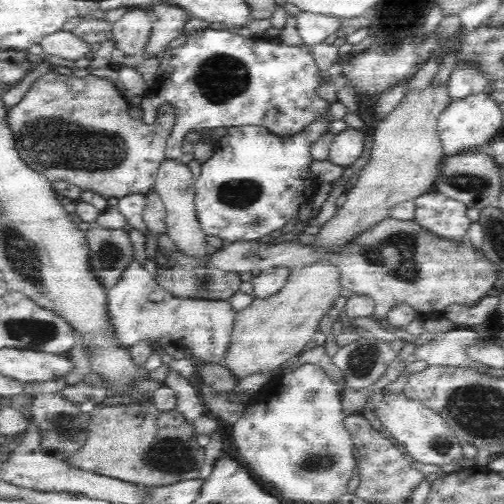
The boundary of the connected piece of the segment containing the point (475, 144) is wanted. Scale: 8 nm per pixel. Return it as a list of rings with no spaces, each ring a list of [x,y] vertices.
[[[481,90],[470,93],[466,97],[456,97],[444,108],[439,117],[437,128],[441,139],[441,145],[445,156],[454,156],[460,152],[468,152],[472,148],[478,150],[488,141],[494,140],[494,136],[502,128],[503,112],[500,112],[498,103],[490,96],[486,96]]]

